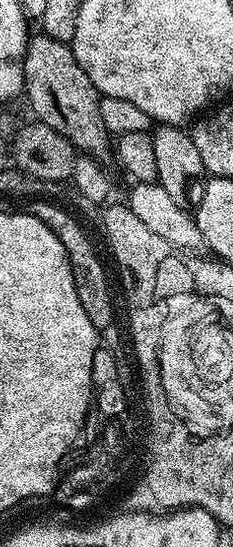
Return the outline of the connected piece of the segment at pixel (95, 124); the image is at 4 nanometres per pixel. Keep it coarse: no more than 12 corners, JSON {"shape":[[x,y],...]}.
{"shape":[[35,33],[24,98],[86,156],[111,145],[98,89],[67,43]]}

